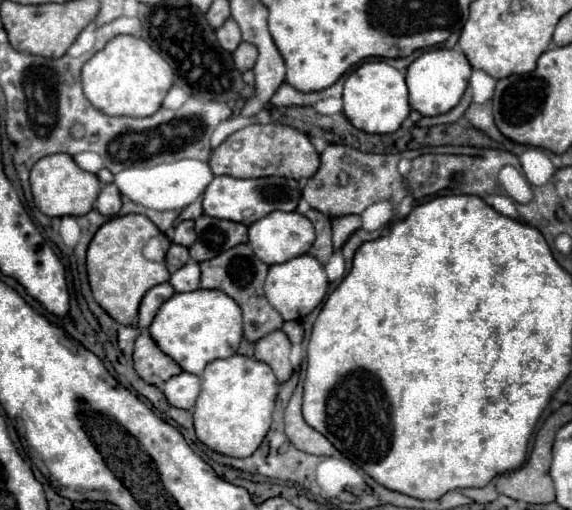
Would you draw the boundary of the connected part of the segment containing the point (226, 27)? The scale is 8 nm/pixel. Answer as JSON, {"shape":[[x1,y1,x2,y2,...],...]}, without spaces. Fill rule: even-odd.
{"shape":[[229,18,219,30,217,30,217,42,223,50,227,52,235,52,237,46,241,44,241,32,237,28,237,24,233,22,233,18]]}

